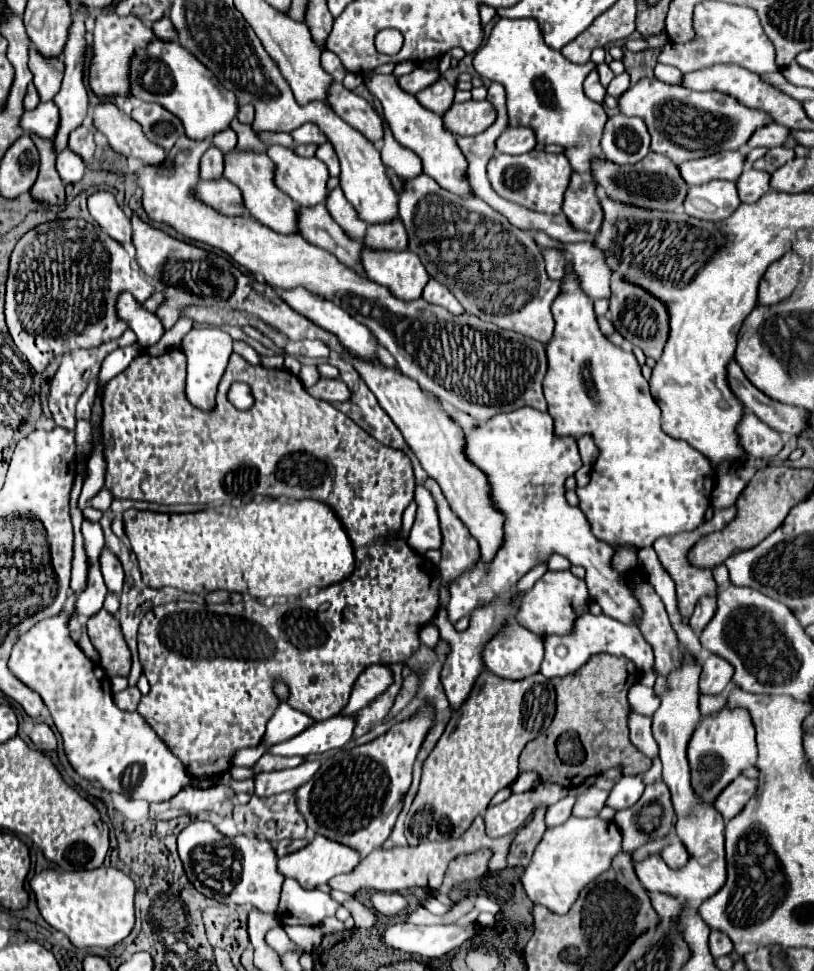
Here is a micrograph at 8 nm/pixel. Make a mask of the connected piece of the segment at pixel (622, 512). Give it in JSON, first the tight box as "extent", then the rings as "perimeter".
{"extent":[544,264,714,548],"perimeter":[[[568,264],[568,270],[566,270],[566,276],[562,278],[562,296],[558,296],[558,300],[554,300],[554,304],[552,304],[552,314],[554,314],[554,320],[556,320],[556,330],[554,330],[554,338],[546,346],[548,372],[546,372],[546,378],[544,378],[544,396],[548,400],[548,412],[550,412],[550,416],[554,416],[554,424],[556,424],[558,434],[574,436],[574,438],[580,438],[584,434],[592,434],[594,440],[596,440],[596,446],[600,448],[600,456],[598,456],[598,460],[592,468],[590,484],[584,486],[582,490],[576,490],[578,500],[580,500],[578,506],[586,514],[586,520],[590,524],[592,534],[598,536],[598,540],[606,540],[612,546],[614,544],[630,544],[630,546],[636,546],[636,548],[644,548],[644,546],[652,546],[654,540],[660,538],[660,536],[674,536],[674,534],[698,528],[704,522],[704,514],[710,506],[710,494],[712,494],[712,488],[714,488],[714,472],[710,468],[710,462],[698,450],[694,450],[688,442],[674,440],[674,438],[666,436],[666,432],[662,432],[662,428],[660,428],[660,408],[654,402],[654,398],[650,396],[648,380],[642,376],[636,356],[632,352],[624,352],[622,348],[614,346],[600,332],[598,322],[596,322],[596,314],[594,314],[594,304],[582,292],[582,288],[578,288],[578,280],[574,280],[574,276],[570,276],[570,264]]]}

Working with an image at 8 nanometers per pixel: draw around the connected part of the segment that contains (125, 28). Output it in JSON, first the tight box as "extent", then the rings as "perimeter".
{"extent":[90,12,154,96],"perimeter":[[[114,12],[98,14],[94,24],[94,58],[90,66],[90,88],[104,94],[126,94],[128,96],[128,72],[130,72],[130,56],[136,48],[142,48],[150,42],[154,32],[146,28],[136,16],[118,16]]]}

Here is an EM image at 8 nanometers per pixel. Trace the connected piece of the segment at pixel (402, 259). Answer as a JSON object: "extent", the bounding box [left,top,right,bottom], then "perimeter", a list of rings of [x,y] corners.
{"extent":[360,246,428,300],"perimeter":[[[362,246],[360,264],[370,280],[390,288],[394,296],[402,300],[416,300],[422,296],[422,288],[426,286],[428,272],[414,256],[414,252],[382,252]]]}

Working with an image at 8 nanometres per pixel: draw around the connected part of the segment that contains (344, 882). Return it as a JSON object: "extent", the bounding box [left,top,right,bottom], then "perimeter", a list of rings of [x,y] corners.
{"extent":[328,816,514,894],"perimeter":[[[478,816],[472,826],[464,832],[464,836],[454,838],[454,840],[446,840],[446,842],[422,842],[418,846],[398,846],[398,848],[378,848],[374,852],[370,852],[362,864],[358,866],[358,870],[350,872],[350,874],[342,874],[336,876],[334,880],[328,882],[330,888],[334,890],[342,890],[346,894],[356,894],[362,888],[370,888],[370,890],[378,890],[378,892],[398,892],[404,888],[424,888],[424,890],[436,890],[442,884],[444,872],[448,868],[448,862],[454,860],[458,854],[470,854],[474,850],[482,850],[482,848],[490,848],[496,850],[496,864],[492,864],[492,868],[504,868],[506,866],[506,852],[510,846],[510,840],[514,838],[514,832],[510,836],[504,838],[490,838],[484,832],[484,820],[482,816]]]}

